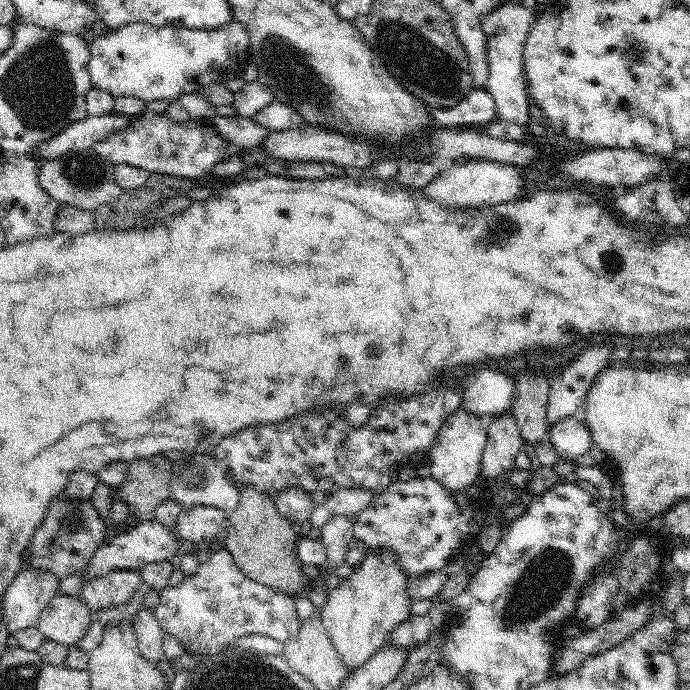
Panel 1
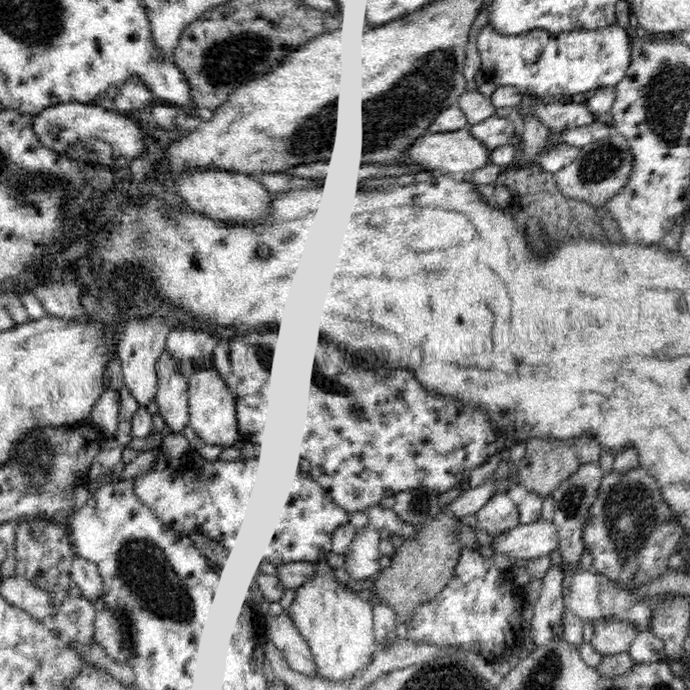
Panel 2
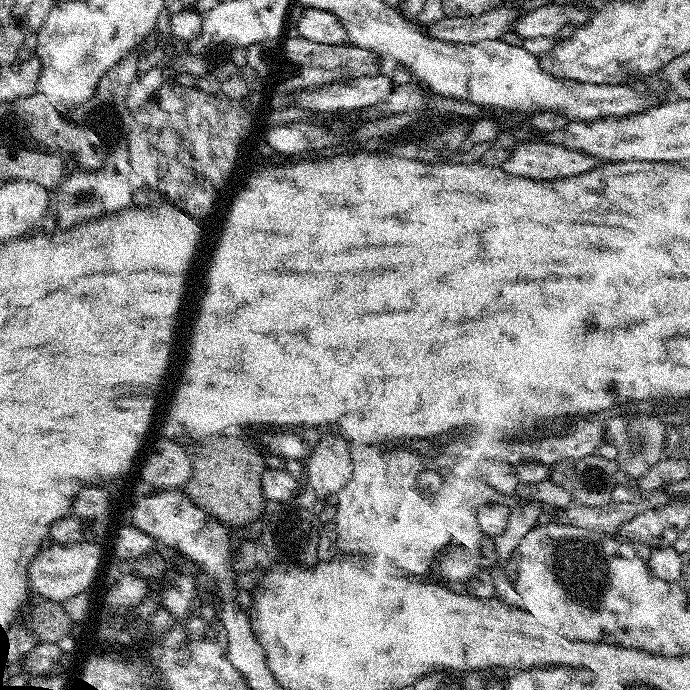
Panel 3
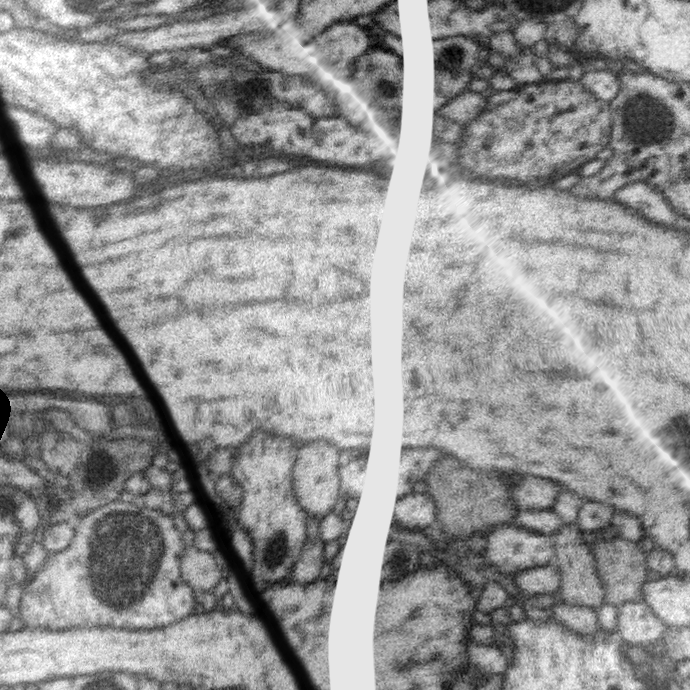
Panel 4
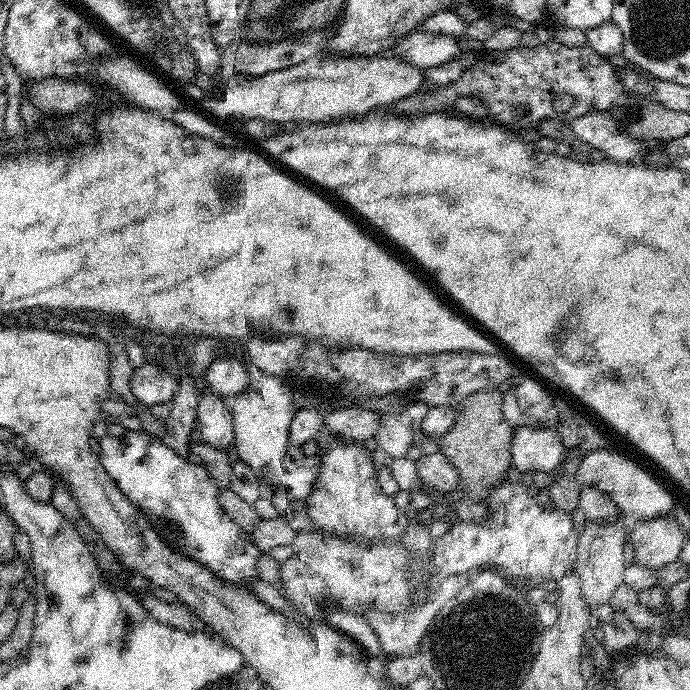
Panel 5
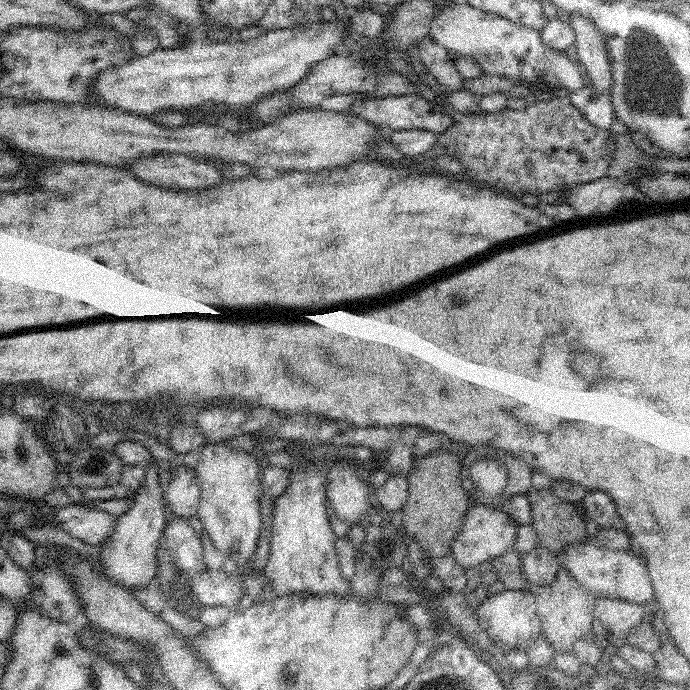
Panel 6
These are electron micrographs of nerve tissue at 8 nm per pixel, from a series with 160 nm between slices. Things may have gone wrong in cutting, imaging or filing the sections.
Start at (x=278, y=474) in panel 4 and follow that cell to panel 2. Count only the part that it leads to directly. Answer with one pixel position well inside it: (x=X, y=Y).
(x=338, y=627)

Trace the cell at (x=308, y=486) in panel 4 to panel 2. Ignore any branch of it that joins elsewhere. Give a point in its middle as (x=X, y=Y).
(x=362, y=561)

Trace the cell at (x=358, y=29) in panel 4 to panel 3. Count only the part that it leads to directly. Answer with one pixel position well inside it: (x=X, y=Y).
(x=320, y=27)

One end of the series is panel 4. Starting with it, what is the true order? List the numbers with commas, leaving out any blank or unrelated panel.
4, 3, 6, 5, 1, 2

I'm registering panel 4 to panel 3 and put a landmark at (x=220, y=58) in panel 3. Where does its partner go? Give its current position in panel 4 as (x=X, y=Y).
(x=508, y=60)

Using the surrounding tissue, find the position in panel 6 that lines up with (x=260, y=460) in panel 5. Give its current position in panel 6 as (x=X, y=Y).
(x=223, y=507)

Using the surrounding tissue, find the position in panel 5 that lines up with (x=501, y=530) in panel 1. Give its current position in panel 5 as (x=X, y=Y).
(x=217, y=481)

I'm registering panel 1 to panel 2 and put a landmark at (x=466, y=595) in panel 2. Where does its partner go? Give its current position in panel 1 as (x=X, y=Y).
(x=228, y=593)

